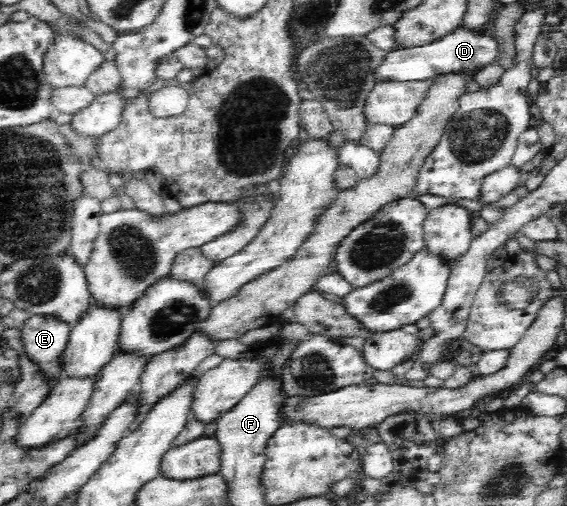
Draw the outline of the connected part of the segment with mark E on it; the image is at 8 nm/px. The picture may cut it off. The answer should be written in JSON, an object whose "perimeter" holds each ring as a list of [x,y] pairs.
{"perimeter":[[[31,315],[20,331],[22,349],[46,379],[48,392],[64,378],[63,354],[69,341],[68,325],[50,317]]]}

